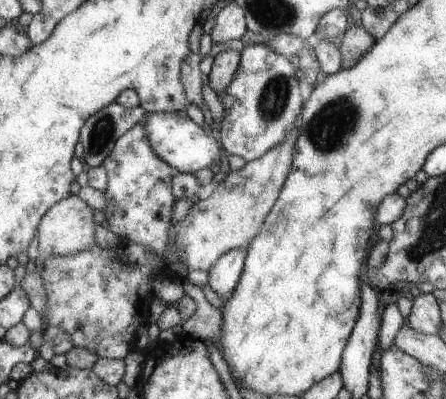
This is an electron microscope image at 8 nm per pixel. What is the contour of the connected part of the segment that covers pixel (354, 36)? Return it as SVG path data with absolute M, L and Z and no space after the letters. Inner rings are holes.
M360 23L345 31L341 45L339 46L342 55L342 69L349 69L356 66L359 60L371 51L376 40L364 29Z

